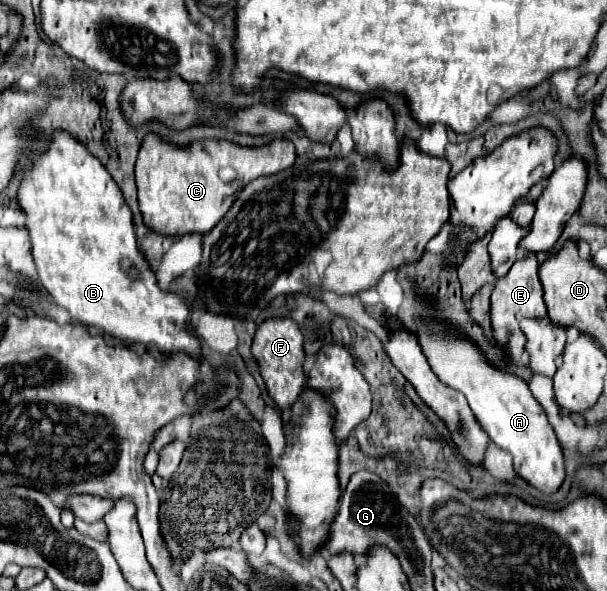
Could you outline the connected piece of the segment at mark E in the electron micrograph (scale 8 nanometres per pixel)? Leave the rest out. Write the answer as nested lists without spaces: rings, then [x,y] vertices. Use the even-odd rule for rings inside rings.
[[[527,253],[525,257],[521,257],[519,261],[513,263],[511,271],[505,277],[497,279],[497,285],[491,295],[491,325],[495,331],[495,341],[507,347],[507,351],[515,363],[521,361],[521,353],[527,343],[525,333],[519,327],[521,319],[547,315],[545,301],[543,301],[543,287],[537,277],[537,269],[539,269],[539,263],[537,263],[535,253]]]

